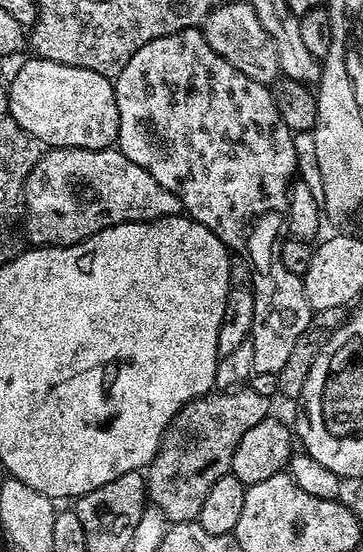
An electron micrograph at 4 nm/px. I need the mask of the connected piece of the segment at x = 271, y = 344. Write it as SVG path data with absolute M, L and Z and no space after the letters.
M195 25L178 27L145 41L121 69L114 71L110 80L115 110L114 142L119 150L173 192L183 202L184 212L194 212L191 210L195 199L211 199L211 203L203 207L201 222L214 235L222 236L228 248L238 248L235 247L238 243L247 246L245 254L251 262L250 288L255 292L250 335L253 369L257 374L279 374L313 314L301 276L285 269L279 252L279 230L282 232L287 225L289 184L296 178L295 171L303 167L300 132L294 131L289 121L281 117L277 101L273 101L270 82L221 57Z

